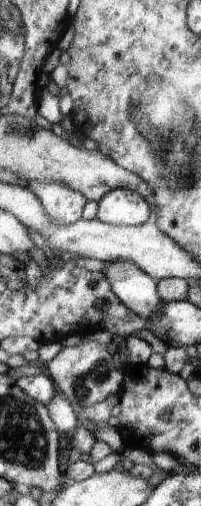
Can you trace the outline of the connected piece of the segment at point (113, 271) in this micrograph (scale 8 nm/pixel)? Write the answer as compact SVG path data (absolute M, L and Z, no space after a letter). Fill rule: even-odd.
M127 259L105 263L104 277L118 299L141 316L156 319L162 313L162 298L156 289L156 280Z

